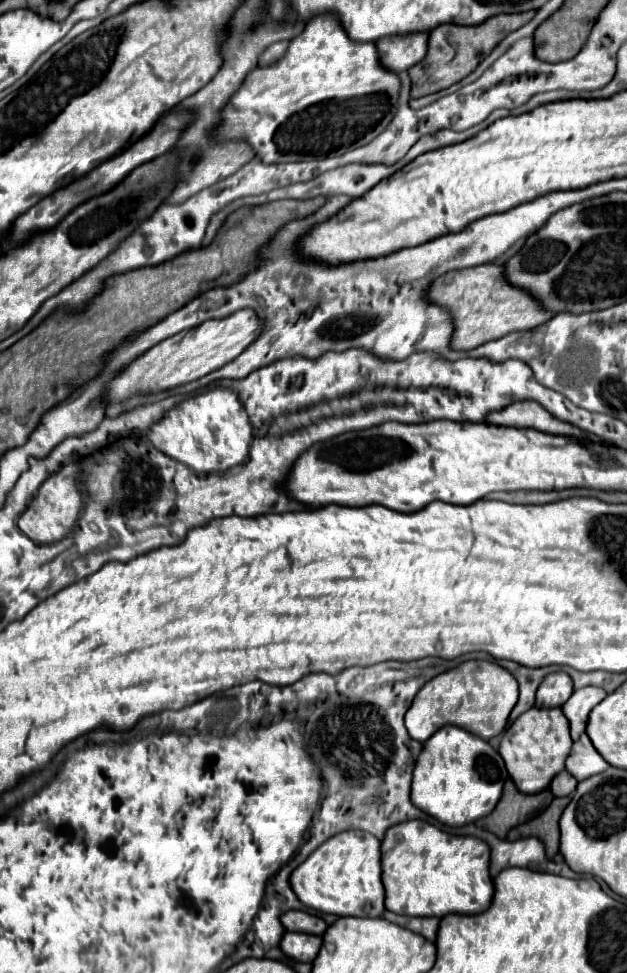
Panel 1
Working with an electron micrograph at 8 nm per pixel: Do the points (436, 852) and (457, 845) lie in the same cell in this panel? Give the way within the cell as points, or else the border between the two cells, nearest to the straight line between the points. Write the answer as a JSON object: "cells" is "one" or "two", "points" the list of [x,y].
{"cells":"one","points":[[435,851]]}

